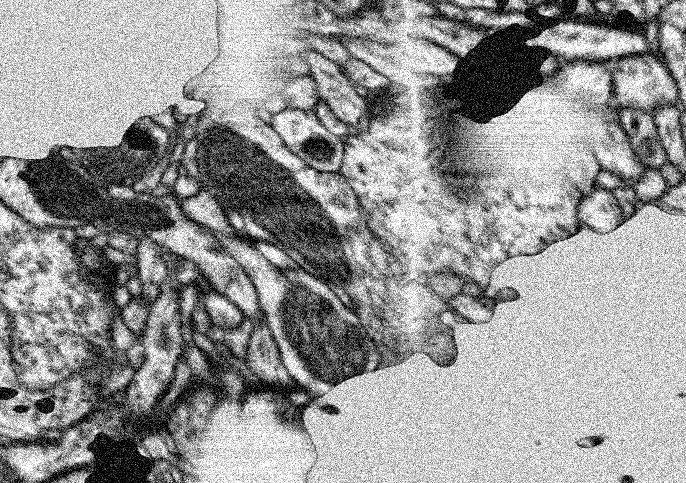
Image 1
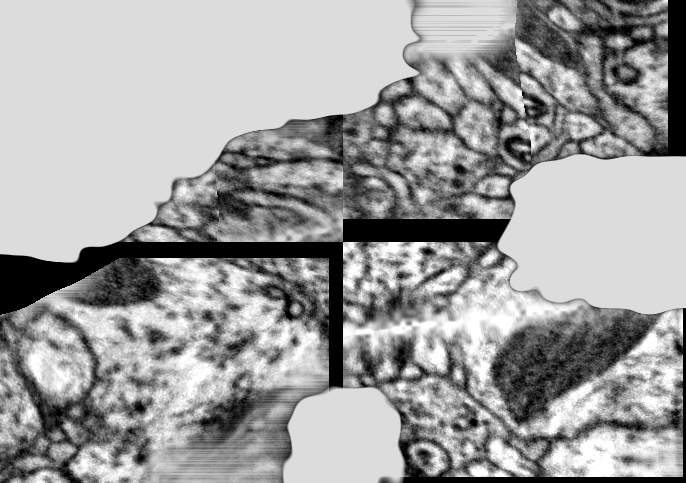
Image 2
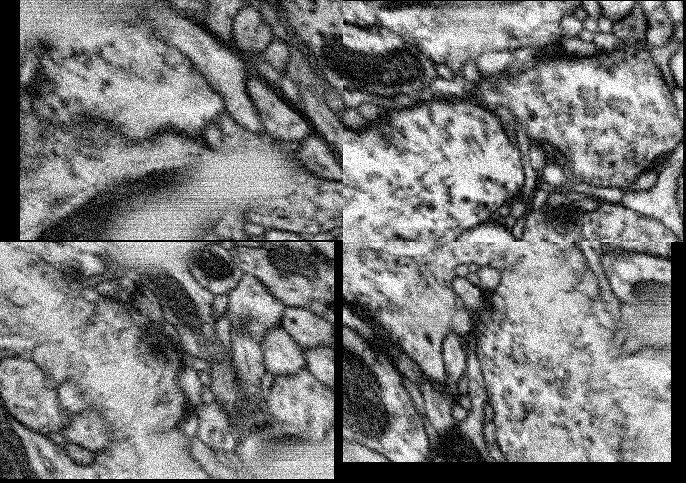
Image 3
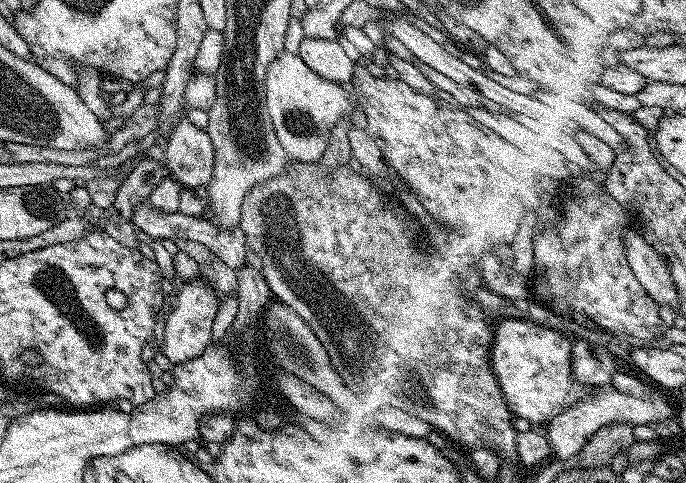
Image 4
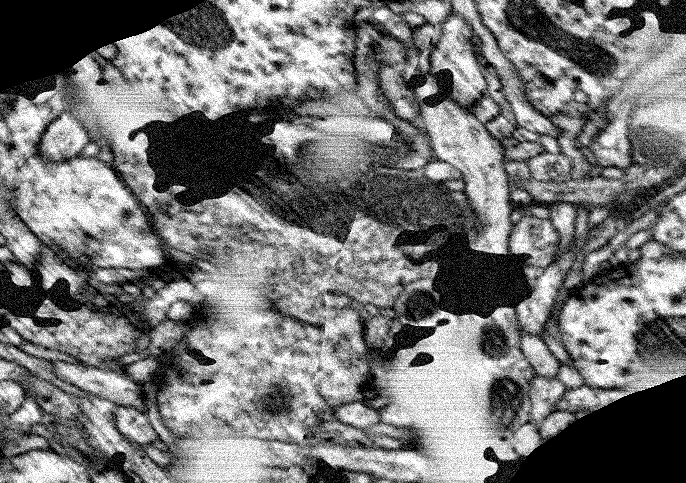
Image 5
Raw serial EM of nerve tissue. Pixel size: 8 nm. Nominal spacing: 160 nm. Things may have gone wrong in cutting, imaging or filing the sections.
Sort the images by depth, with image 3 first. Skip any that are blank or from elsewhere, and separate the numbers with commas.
3, 2, 1, 5, 4

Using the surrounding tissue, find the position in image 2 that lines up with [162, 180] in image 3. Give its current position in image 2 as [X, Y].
[561, 380]

